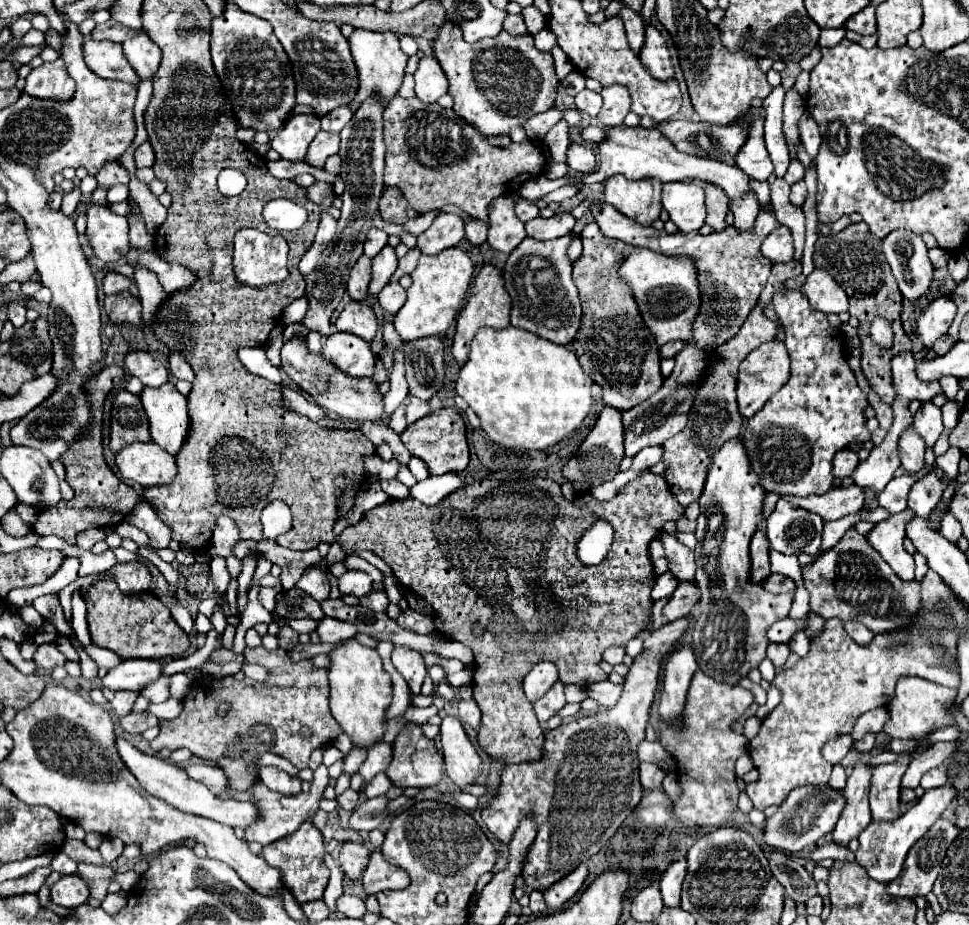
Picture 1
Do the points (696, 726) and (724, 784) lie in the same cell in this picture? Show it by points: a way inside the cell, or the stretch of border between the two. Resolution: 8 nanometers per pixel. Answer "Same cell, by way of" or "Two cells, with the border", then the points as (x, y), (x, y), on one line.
Same cell, by way of (709, 756)

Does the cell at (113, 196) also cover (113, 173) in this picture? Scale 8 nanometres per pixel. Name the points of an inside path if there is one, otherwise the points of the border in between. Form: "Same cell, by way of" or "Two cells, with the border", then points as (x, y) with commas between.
Two cells, with the border (108, 190), (112, 186), (119, 184), (128, 185)

